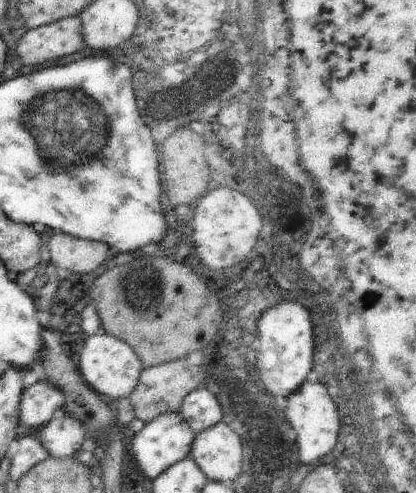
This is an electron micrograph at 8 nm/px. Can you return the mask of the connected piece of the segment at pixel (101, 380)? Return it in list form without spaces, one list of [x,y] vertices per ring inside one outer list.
[[[104,332],[89,336],[79,355],[81,358],[79,370],[82,380],[94,391],[106,394],[114,400],[129,397],[145,369],[142,361],[129,344]]]

